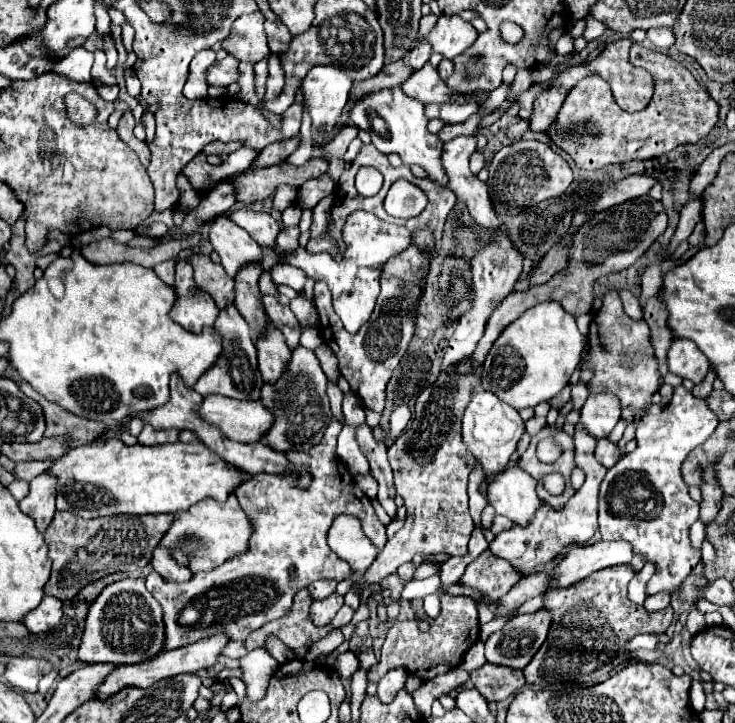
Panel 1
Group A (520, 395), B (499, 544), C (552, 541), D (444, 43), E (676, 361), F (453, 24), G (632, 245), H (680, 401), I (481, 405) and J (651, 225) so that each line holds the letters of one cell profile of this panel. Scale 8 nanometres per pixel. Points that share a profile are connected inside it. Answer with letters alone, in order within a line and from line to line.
A
B C
D F
E
G J
H
I

